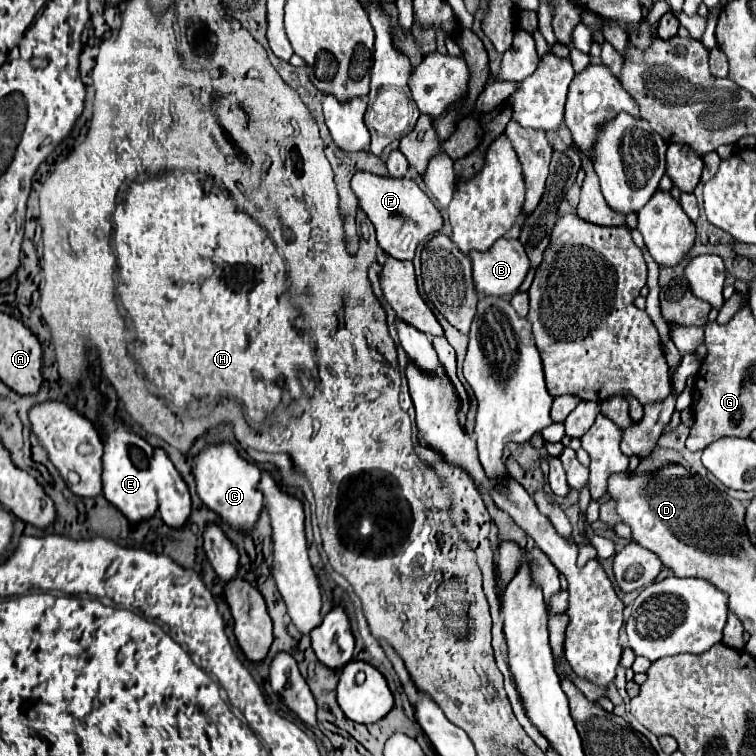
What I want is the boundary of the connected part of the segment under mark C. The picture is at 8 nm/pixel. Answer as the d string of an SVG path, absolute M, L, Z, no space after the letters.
M231 444L205 446L195 458L195 482L197 494L203 504L221 516L223 522L233 526L237 532L251 532L263 510L263 492L259 492L261 470L251 466L239 456Z

